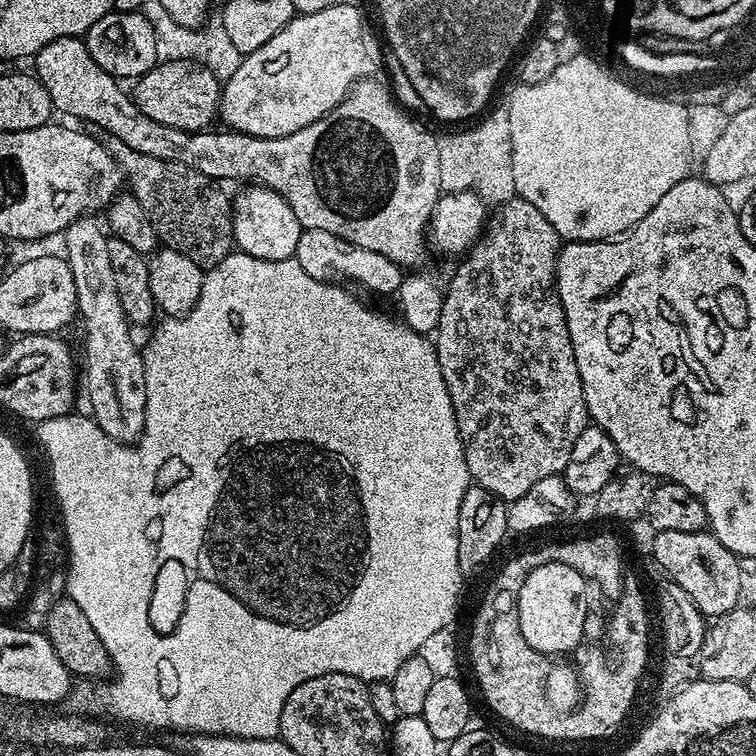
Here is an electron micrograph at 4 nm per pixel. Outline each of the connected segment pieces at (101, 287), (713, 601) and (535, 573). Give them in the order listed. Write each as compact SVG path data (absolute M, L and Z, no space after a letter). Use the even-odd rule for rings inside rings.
M95 215L79 216L70 227L64 229L63 251L70 270L74 274L76 291L76 310L79 319L84 319L84 360L82 356L82 384L88 387L90 415L99 428L119 444L135 444L139 440L146 422L146 370L141 345L136 345L132 337L133 325L128 323L122 310L122 301L118 298L118 286L114 282L114 269L110 267L108 253L109 233L105 225L96 221Z
M666 530L656 532L652 540L652 556L664 567L663 575L678 582L686 594L698 606L706 618L715 618L731 612L742 600L745 577L740 577L741 561L718 542L711 531L687 532L686 530Z
M550 562L530 570L518 598L518 622L522 638L536 651L547 654L575 653L585 639L584 627L588 624L589 581L574 566Z

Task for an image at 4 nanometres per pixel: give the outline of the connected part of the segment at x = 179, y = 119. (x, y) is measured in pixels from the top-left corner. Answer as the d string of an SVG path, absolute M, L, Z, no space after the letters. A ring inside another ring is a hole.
M166 61L157 63L156 67L144 73L135 81L136 89L131 89L130 95L133 102L146 114L146 118L154 118L154 122L162 122L162 126L174 126L178 130L198 132L209 127L213 119L217 119L220 111L220 90L222 80L198 61Z

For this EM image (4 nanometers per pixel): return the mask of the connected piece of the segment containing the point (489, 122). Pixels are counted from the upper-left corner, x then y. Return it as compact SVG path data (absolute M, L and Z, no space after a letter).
M500 104L476 126L442 136L439 141L439 178L445 193L473 191L490 206L499 206L515 197L507 105Z

